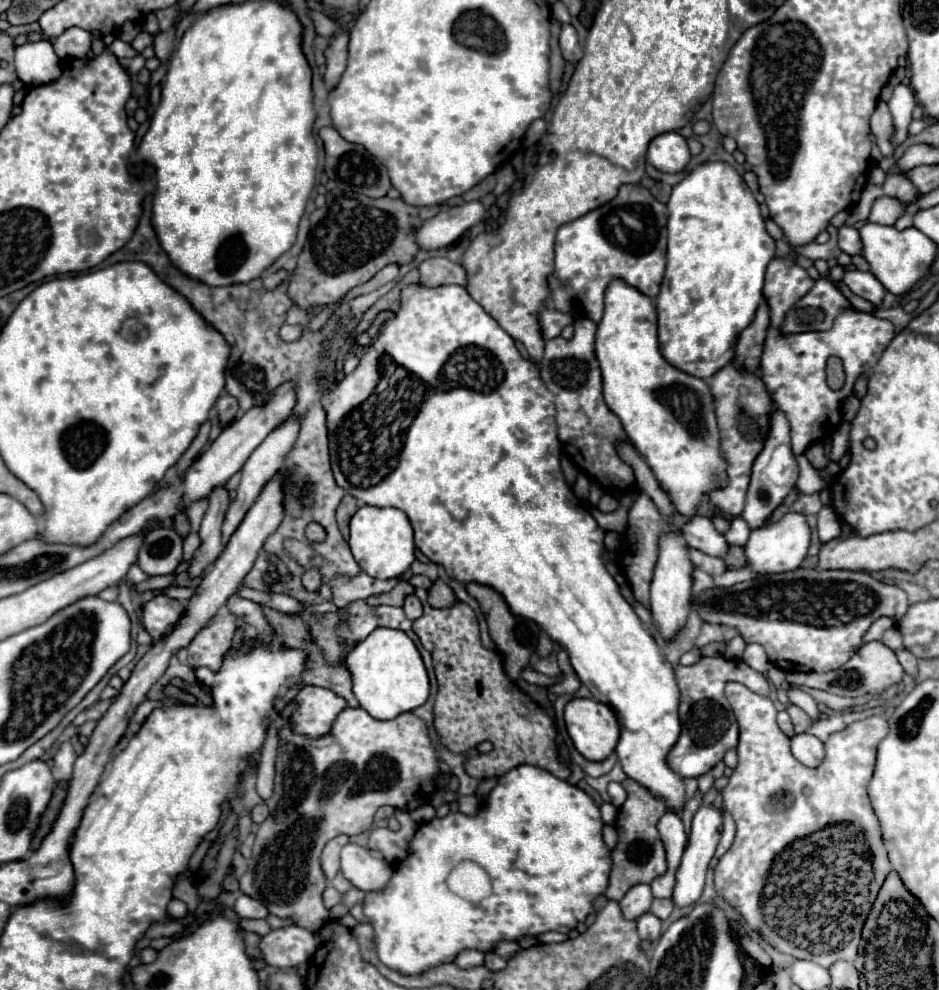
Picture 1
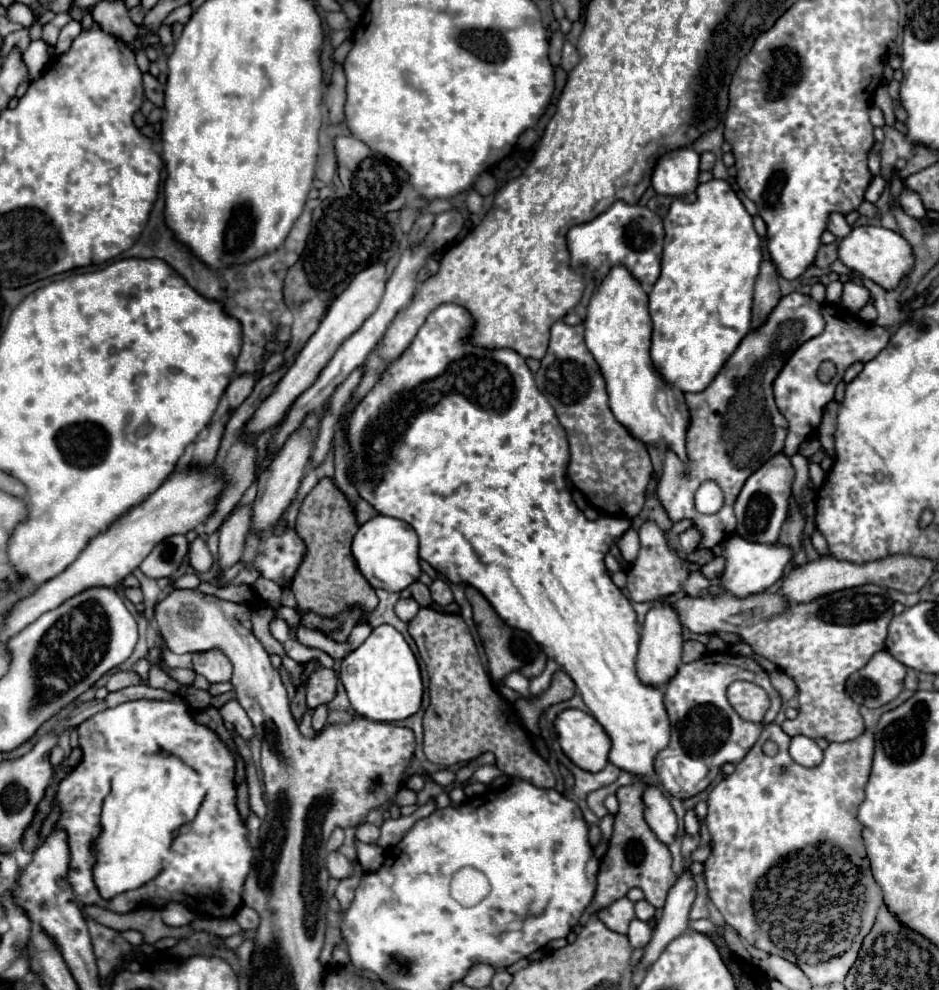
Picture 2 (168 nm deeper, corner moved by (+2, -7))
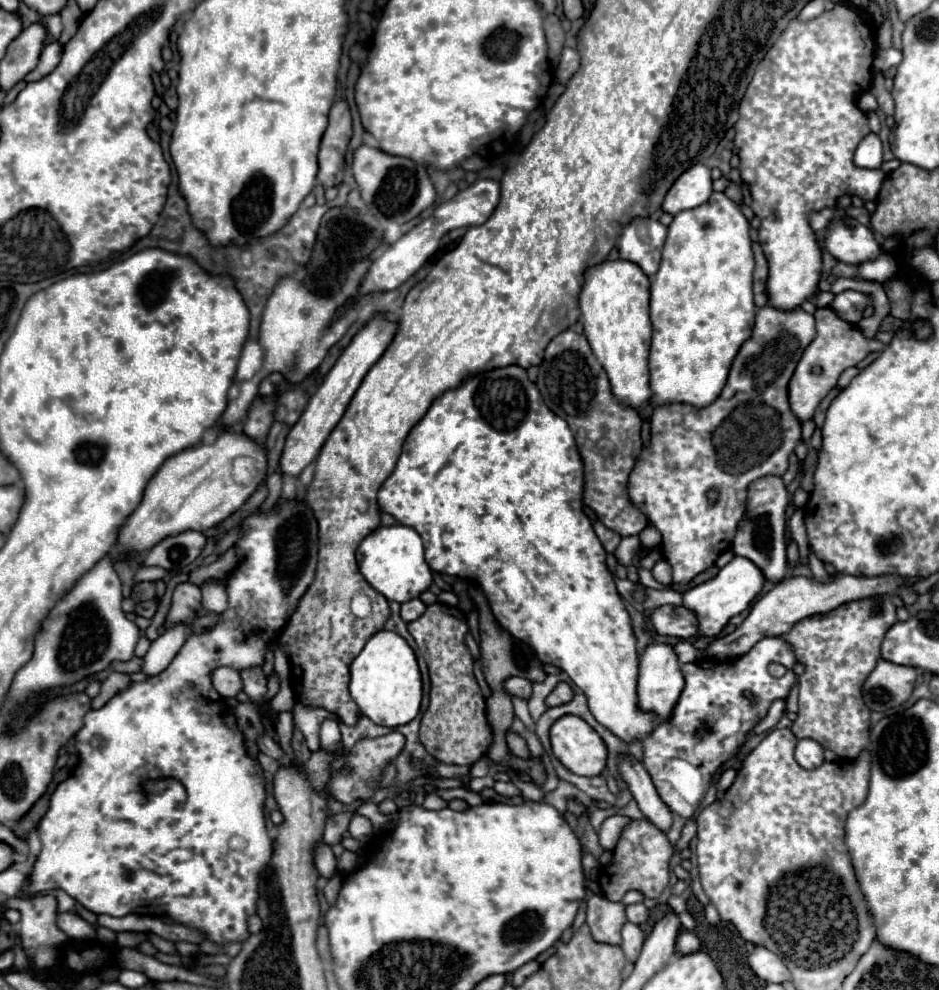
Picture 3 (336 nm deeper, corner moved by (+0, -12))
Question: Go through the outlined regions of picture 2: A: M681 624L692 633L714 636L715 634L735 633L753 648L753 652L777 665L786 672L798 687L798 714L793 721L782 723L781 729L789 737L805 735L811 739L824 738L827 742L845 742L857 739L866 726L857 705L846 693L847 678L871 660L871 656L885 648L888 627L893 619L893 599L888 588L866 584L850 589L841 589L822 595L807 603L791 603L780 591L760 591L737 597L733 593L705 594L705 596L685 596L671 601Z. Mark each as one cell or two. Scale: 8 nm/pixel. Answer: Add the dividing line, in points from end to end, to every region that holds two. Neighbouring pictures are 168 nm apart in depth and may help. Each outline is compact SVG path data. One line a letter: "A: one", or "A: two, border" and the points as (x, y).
A: one

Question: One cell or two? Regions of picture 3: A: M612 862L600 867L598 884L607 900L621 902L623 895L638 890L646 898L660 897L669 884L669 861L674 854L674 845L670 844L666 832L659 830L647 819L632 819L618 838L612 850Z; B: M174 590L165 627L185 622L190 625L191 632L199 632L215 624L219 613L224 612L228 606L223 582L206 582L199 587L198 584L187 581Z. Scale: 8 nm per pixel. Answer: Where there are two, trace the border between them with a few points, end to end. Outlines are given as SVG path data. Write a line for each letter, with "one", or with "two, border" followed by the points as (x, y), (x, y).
A: one
B: two, border (201, 587), (200, 606), (193, 613), (196, 616), (209, 612), (216, 612), (218, 614)

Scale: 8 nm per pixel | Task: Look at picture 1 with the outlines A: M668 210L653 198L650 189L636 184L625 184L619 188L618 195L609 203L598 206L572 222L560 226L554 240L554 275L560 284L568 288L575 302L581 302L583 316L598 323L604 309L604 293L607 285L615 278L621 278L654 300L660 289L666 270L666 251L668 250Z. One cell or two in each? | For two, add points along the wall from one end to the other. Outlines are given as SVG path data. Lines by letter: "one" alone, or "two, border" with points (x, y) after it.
A: one

